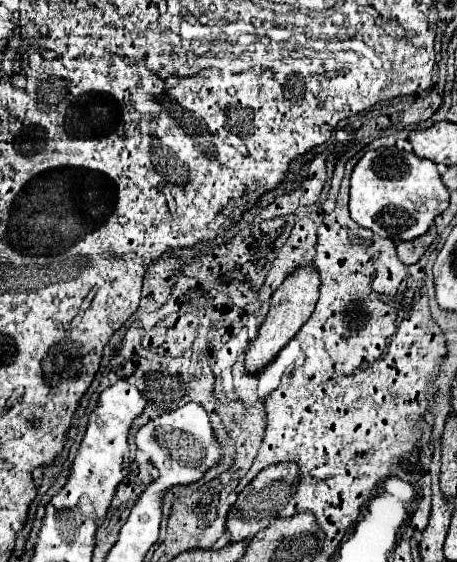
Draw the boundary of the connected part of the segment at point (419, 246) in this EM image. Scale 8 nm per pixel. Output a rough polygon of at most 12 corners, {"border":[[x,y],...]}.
{"border":[[436,227],[396,245],[404,265],[418,263],[436,239]]}

